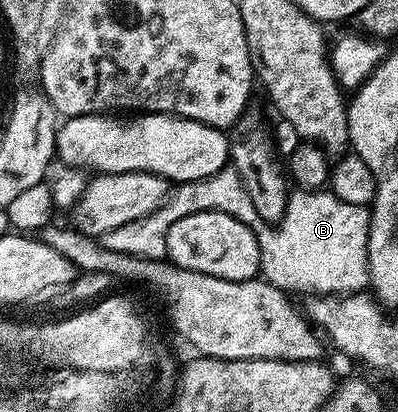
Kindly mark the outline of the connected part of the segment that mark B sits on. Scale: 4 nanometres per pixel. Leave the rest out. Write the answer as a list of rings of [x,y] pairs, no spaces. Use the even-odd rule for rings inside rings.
[[[230,165],[206,179],[177,184],[160,209],[148,213],[148,217],[140,217],[140,221],[128,221],[128,225],[104,233],[100,241],[116,253],[128,253],[141,259],[166,259],[168,229],[172,229],[180,217],[205,211],[228,213],[254,230],[260,245],[261,274],[267,283],[276,285],[281,291],[303,291],[306,297],[357,295],[370,287],[370,211],[366,207],[348,205],[348,201],[340,201],[329,189],[294,189],[289,192],[283,219],[271,225],[257,215],[242,179]]]

